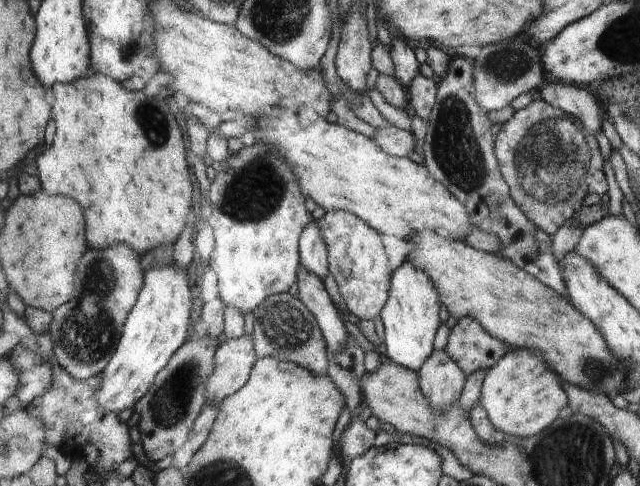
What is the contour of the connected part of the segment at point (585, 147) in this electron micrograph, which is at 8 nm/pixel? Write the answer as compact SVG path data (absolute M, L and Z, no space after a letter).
M533 100L525 108L515 111L501 126L494 145L502 176L510 186L510 193L523 213L547 232L551 237L575 213L583 209L583 199L590 193L603 195L607 192L607 182L603 175L603 159L597 147L597 140L577 119L554 108L545 100Z

